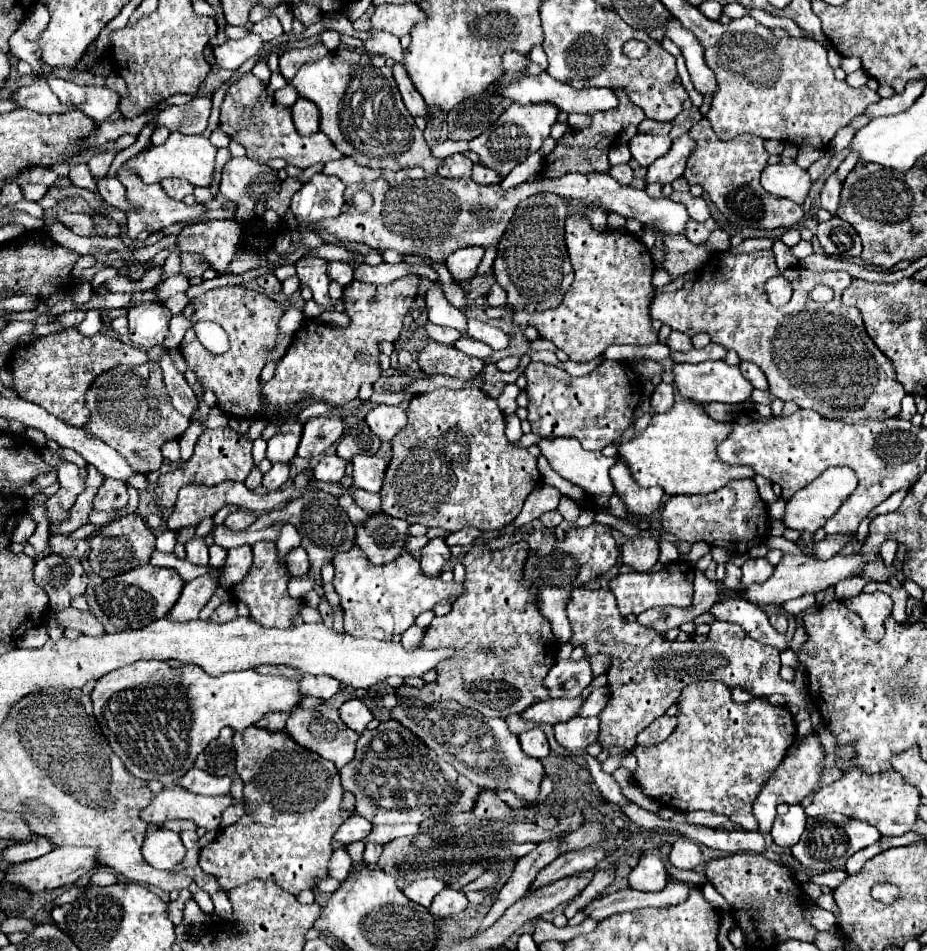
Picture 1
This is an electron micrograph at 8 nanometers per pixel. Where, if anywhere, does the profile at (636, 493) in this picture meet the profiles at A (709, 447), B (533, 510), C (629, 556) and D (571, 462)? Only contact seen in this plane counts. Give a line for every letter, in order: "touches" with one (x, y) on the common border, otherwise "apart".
A: touches (637, 482)
B: apart
C: apart
D: touches (609, 476)

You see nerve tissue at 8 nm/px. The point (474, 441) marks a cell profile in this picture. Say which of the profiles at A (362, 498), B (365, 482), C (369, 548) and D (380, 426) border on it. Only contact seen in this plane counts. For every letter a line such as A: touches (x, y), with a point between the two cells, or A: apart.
A: touches (380, 503)
B: touches (383, 477)
C: touches (396, 517)
D: touches (402, 428)

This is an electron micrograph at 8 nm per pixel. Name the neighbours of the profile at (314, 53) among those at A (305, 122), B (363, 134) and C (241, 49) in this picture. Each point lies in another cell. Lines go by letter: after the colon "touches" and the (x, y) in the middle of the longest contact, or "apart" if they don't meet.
A: apart
B: touches (308, 62)
C: apart

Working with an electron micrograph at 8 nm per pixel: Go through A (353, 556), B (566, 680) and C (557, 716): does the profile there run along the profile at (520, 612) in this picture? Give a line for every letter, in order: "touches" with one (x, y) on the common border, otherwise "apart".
A: touches (461, 595)
B: touches (545, 678)
C: touches (534, 704)

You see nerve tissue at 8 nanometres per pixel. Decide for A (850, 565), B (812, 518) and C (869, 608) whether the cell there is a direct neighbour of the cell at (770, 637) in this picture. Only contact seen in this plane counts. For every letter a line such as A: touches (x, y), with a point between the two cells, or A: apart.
A: touches (751, 602)
B: apart
C: apart

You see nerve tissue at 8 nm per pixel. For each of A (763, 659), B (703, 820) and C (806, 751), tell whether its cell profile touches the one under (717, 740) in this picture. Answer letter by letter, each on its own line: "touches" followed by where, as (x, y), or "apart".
A: touches (700, 681)
B: touches (704, 811)
C: touches (759, 793)

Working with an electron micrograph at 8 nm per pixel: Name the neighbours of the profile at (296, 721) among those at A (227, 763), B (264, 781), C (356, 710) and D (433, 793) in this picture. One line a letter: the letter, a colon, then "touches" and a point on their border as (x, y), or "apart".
A: apart
B: touches (311, 750)
C: touches (346, 724)
D: touches (354, 753)

